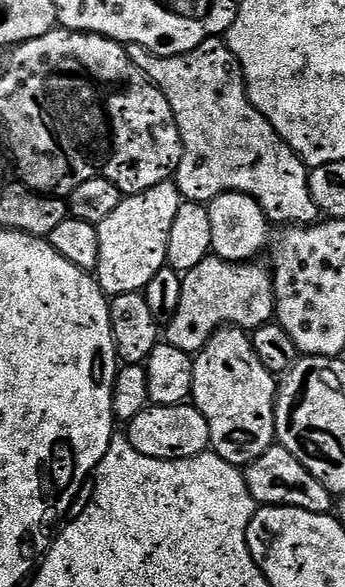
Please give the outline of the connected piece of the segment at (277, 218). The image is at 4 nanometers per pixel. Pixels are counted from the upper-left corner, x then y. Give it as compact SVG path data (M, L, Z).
M223 38L207 39L198 49L178 57L158 57L151 55L144 47L129 46L127 52L132 63L170 101L174 121L180 130L184 152L174 176L174 182L181 196L190 203L209 204L227 191L237 191L251 195L264 210L269 224L311 225L321 218L320 210L314 205L310 185L309 168L278 137L278 133L258 113L258 109L248 102L248 90L244 88L244 74Z

